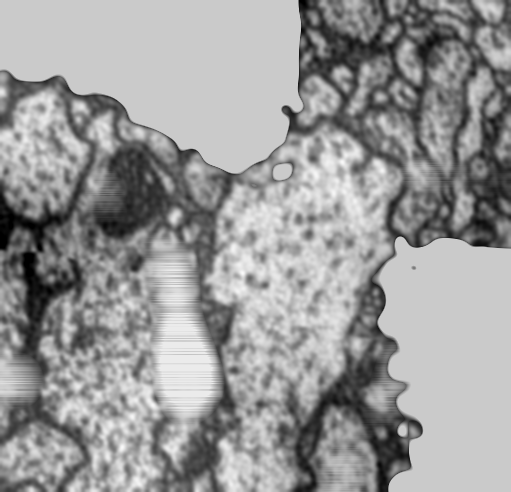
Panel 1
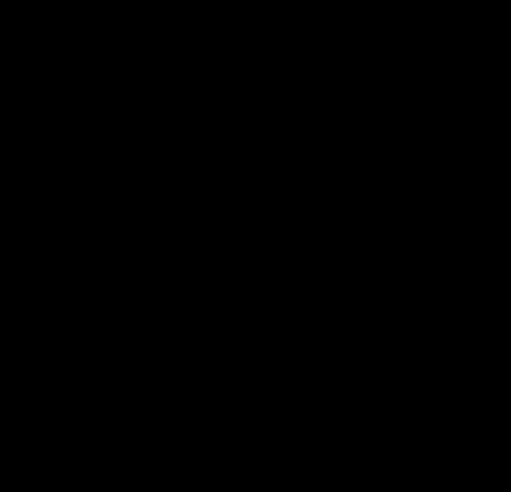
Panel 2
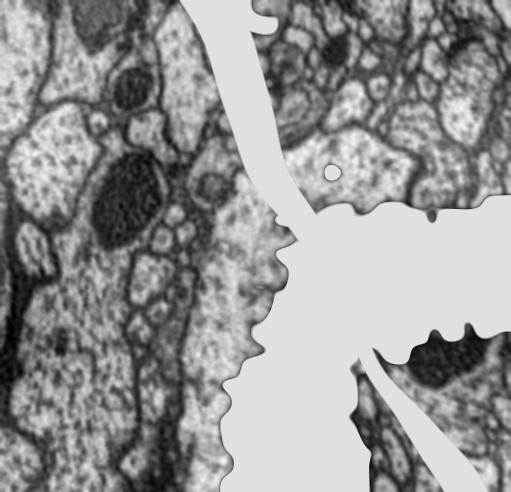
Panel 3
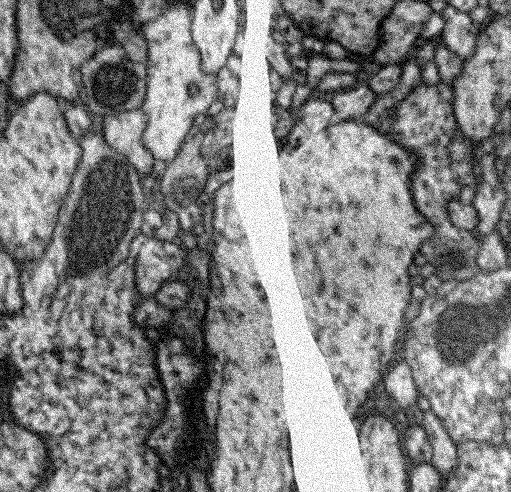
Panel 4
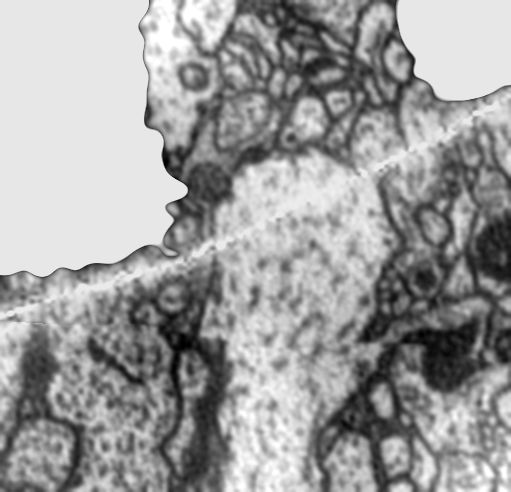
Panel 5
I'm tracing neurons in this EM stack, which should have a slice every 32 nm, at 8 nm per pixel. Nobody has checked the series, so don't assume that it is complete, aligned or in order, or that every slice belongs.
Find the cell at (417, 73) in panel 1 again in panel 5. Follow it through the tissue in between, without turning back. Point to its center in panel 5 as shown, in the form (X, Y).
(398, 62)

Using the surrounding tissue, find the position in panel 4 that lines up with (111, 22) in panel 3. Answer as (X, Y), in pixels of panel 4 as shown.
(85, 9)

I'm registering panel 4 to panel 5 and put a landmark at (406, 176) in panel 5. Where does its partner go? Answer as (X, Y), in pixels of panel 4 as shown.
(432, 167)

